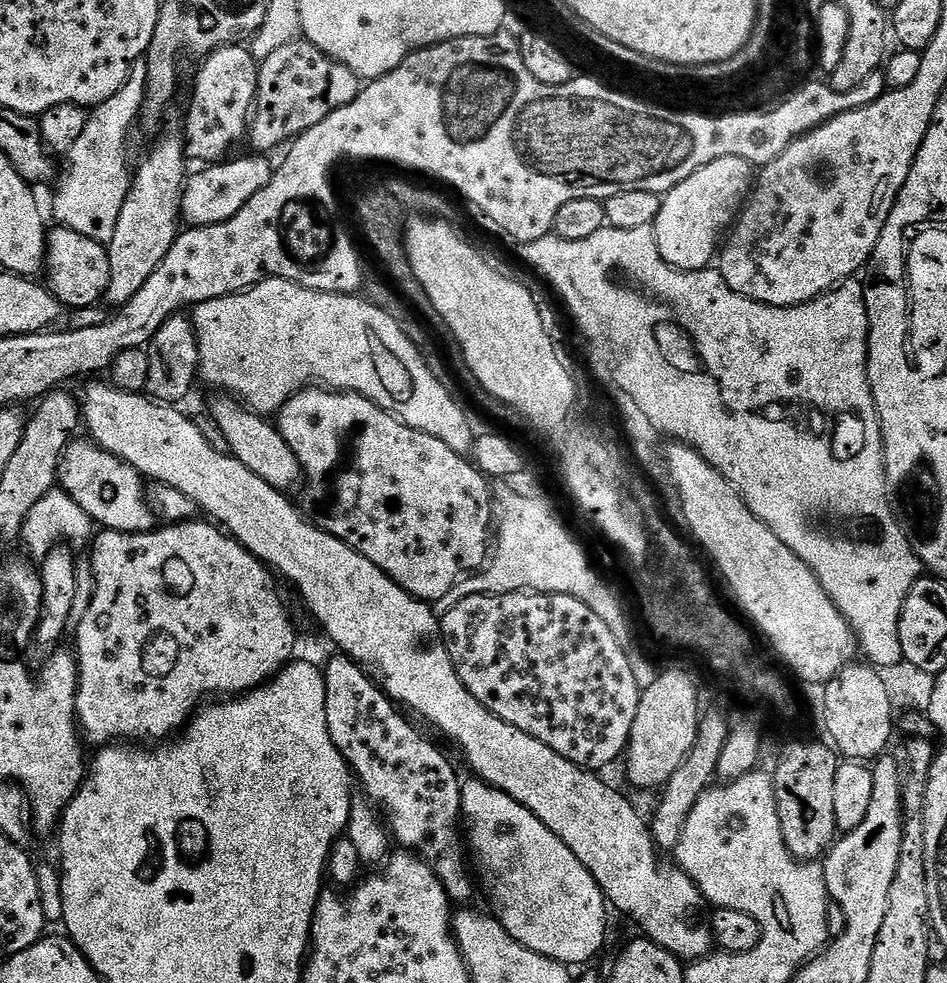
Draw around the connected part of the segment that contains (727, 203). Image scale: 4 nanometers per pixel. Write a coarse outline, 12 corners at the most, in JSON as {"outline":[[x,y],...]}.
{"outline":[[727,156],[663,193],[664,261],[709,267],[753,187]]}

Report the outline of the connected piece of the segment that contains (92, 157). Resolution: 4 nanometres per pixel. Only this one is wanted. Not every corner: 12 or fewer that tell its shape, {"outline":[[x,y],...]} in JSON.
{"outline":[[146,66],[91,109],[55,181],[57,225],[105,246],[130,183]]}

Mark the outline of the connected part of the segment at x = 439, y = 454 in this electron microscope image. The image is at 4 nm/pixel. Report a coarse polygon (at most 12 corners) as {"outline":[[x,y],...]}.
{"outline":[[356,392],[278,427],[303,511],[417,600],[485,567],[490,480]]}

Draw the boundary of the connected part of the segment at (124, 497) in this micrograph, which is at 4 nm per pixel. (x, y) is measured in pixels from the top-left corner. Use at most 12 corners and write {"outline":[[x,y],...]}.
{"outline":[[73,439],[58,484],[93,525],[150,532],[146,480],[91,439]]}

